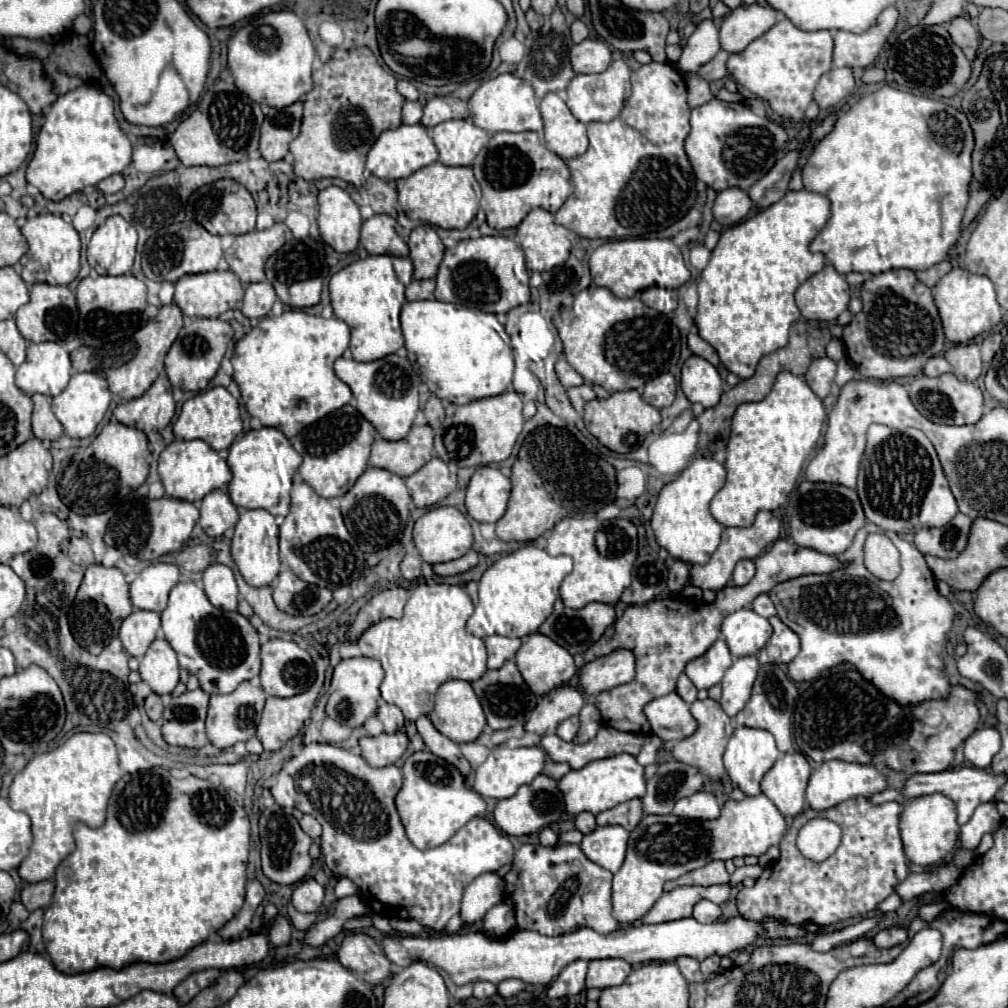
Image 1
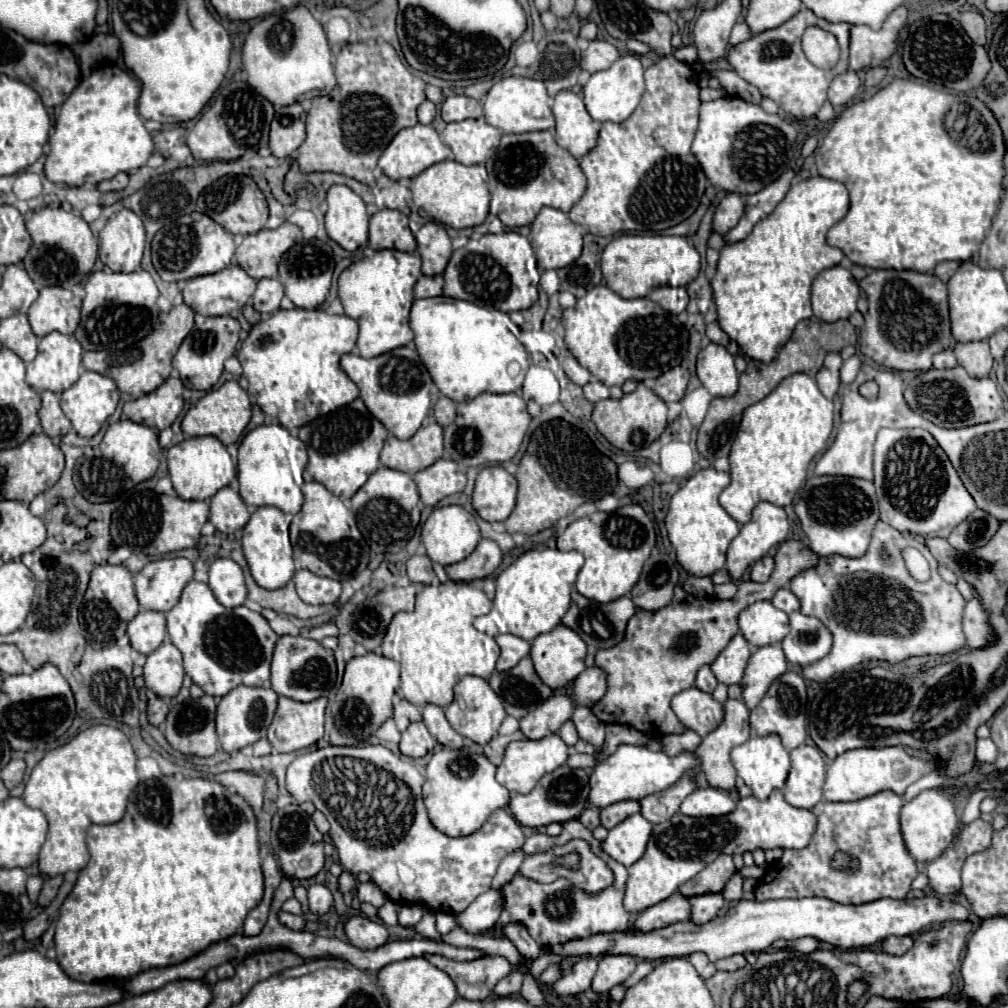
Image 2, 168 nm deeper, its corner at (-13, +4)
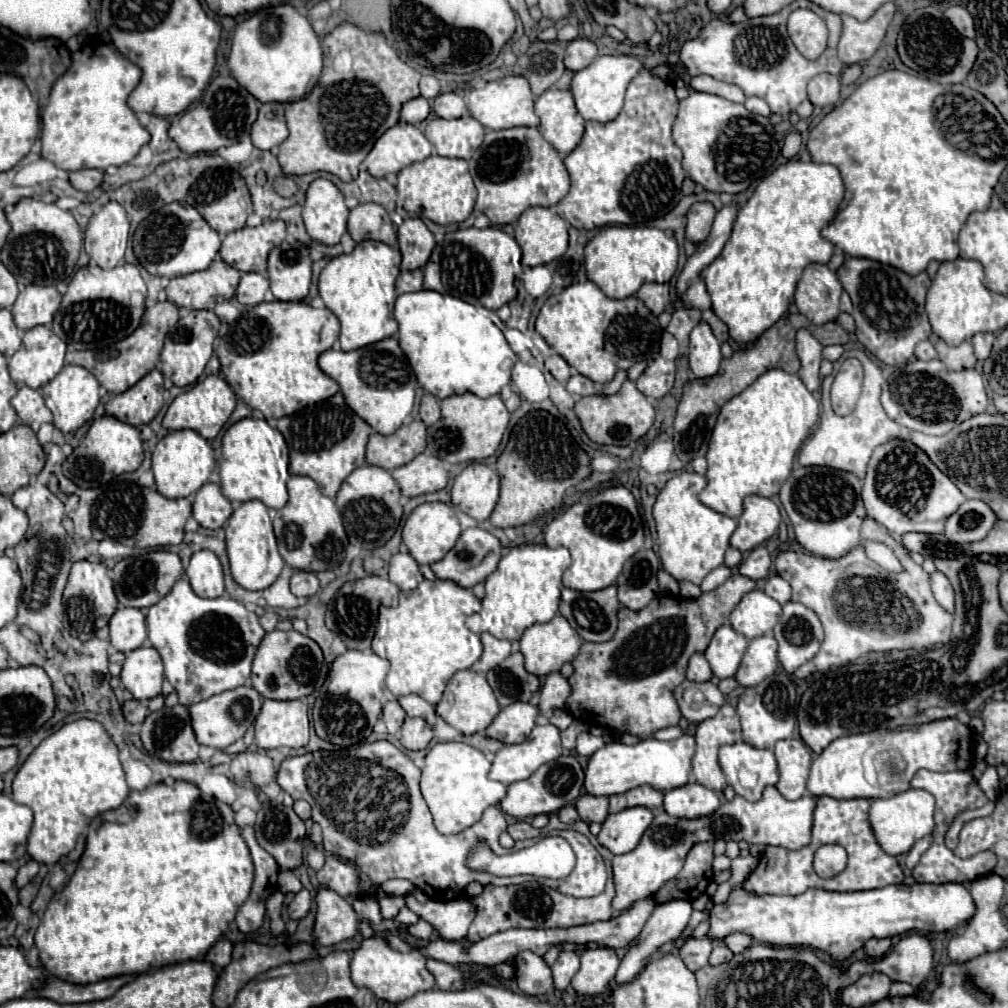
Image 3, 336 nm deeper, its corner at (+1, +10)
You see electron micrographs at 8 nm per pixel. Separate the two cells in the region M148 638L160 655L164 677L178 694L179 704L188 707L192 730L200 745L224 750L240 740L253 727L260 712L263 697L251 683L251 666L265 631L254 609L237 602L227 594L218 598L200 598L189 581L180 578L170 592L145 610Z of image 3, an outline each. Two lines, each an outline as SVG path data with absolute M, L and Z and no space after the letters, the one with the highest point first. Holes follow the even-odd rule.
M180 578L164 598L145 612L148 638L160 655L164 677L178 694L181 706L189 707L226 690L250 685L253 658L265 635L254 609L237 602L227 594L218 598L200 598L192 590L189 581Z
M239 686L226 690L208 700L202 700L188 707L192 730L200 745L224 750L240 740L244 733L253 727L256 716L262 707L263 697L254 690L253 686Z

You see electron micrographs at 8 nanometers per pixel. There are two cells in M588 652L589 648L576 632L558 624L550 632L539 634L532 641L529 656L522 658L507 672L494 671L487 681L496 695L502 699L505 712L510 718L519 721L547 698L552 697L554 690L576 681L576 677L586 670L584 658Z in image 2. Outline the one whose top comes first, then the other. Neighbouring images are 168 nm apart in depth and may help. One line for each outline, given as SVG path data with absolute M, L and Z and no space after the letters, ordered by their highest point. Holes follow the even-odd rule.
M558 624L550 632L539 634L532 641L529 656L540 680L543 680L543 683L554 691L572 684L573 681L576 681L576 677L586 670L584 658L586 658L588 652L589 648L576 632L562 624Z
M530 656L522 658L507 672L494 671L487 681L502 699L505 712L518 721L553 695L553 690L538 677Z

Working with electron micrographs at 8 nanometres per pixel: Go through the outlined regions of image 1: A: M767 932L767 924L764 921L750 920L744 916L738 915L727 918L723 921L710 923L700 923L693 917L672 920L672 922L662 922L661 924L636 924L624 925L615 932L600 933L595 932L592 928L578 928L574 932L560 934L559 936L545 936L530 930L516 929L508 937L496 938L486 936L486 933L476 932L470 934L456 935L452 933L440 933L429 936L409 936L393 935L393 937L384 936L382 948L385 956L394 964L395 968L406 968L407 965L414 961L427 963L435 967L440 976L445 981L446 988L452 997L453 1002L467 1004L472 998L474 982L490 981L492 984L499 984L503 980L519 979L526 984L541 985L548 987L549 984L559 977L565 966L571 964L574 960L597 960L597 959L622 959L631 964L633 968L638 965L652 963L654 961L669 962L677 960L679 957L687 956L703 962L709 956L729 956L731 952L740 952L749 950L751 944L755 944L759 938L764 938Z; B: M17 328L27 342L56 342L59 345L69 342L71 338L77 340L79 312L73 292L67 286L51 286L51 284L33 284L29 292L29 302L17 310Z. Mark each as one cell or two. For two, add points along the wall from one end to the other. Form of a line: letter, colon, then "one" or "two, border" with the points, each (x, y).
A: one
B: one

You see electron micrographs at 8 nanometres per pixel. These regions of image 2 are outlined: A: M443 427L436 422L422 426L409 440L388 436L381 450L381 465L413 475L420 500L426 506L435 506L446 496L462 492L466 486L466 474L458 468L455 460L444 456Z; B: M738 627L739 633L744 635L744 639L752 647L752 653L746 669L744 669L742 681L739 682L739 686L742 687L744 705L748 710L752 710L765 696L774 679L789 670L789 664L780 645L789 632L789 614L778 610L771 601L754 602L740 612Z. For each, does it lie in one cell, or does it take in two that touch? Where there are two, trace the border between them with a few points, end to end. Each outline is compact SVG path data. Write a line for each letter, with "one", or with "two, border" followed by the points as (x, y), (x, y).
A: two, border (443, 456), (427, 466), (412, 474)
B: two, border (779, 644), (768, 644), (752, 648)

